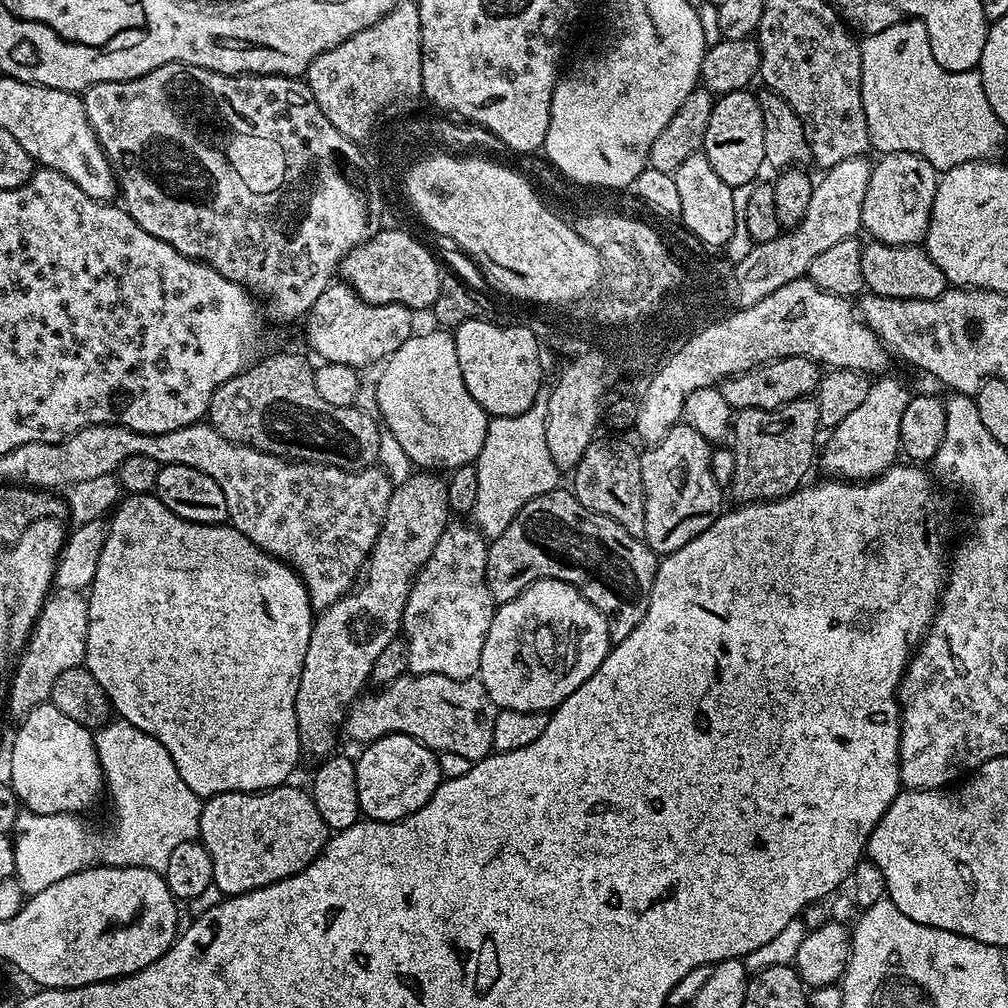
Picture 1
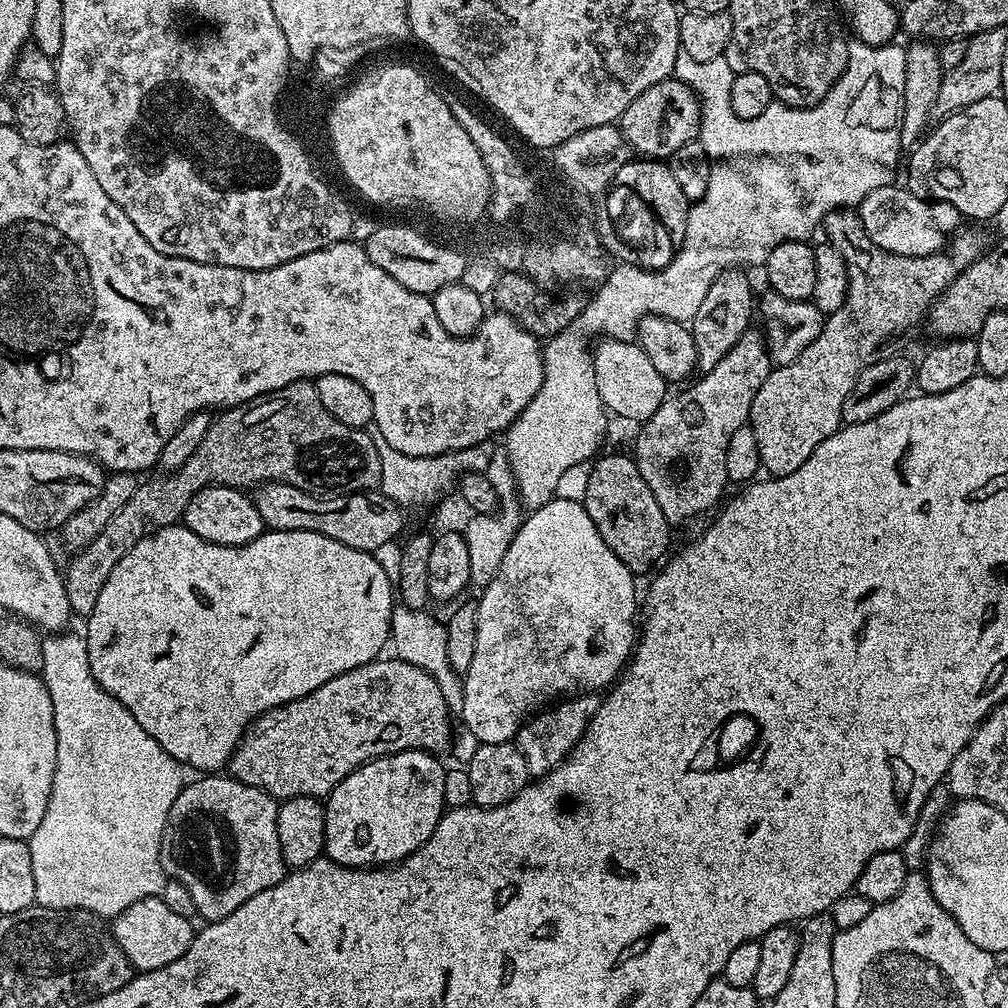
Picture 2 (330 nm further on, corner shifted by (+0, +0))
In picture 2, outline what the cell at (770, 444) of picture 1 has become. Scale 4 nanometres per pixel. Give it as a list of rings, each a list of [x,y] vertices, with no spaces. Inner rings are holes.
[[[837,210],[826,214],[822,225],[827,243],[842,254],[842,262],[846,266],[848,275],[848,289],[846,298],[838,310],[827,313],[822,330],[794,362],[773,367],[772,372],[762,382],[762,390],[754,394],[754,406],[750,406],[748,424],[754,430],[754,438],[758,438],[758,454],[760,455],[760,467],[769,477],[775,478],[794,474],[818,446],[830,434],[834,434],[842,427],[842,406],[846,402],[846,394],[854,390],[854,382],[858,382],[858,374],[866,370],[874,362],[884,360],[893,355],[900,344],[900,339],[907,334],[911,328],[921,327],[922,321],[928,315],[935,300],[944,292],[955,276],[966,266],[973,264],[978,257],[983,256],[986,251],[986,243],[976,232],[964,232],[960,230],[951,237],[946,250],[926,254],[925,256],[907,256],[906,254],[890,254],[878,246],[866,234],[866,230],[860,221],[859,211]]]

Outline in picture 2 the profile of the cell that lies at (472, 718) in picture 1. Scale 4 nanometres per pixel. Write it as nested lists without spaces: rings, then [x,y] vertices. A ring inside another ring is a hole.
[[[377,658],[354,670],[346,670],[346,674],[330,678],[330,682],[318,686],[318,690],[273,708],[271,712],[263,712],[249,724],[240,745],[228,759],[226,768],[232,779],[268,792],[280,802],[295,796],[324,798],[355,768],[379,756],[389,756],[411,748],[433,754],[447,753],[454,739],[453,717],[443,701],[437,682],[426,670],[410,662],[397,658],[384,659]]]

